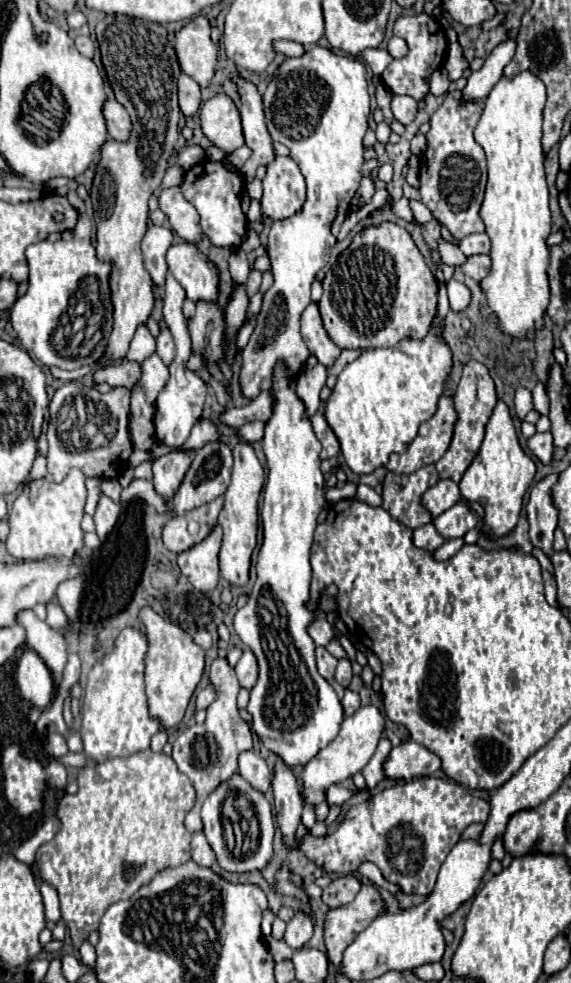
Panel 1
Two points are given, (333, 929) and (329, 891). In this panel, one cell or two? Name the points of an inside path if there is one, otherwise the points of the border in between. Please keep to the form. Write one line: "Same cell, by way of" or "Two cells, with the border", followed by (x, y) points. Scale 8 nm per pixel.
Two cells, with the border (330, 909), (339, 908), (353, 902), (356, 894), (360, 891), (363, 881)

